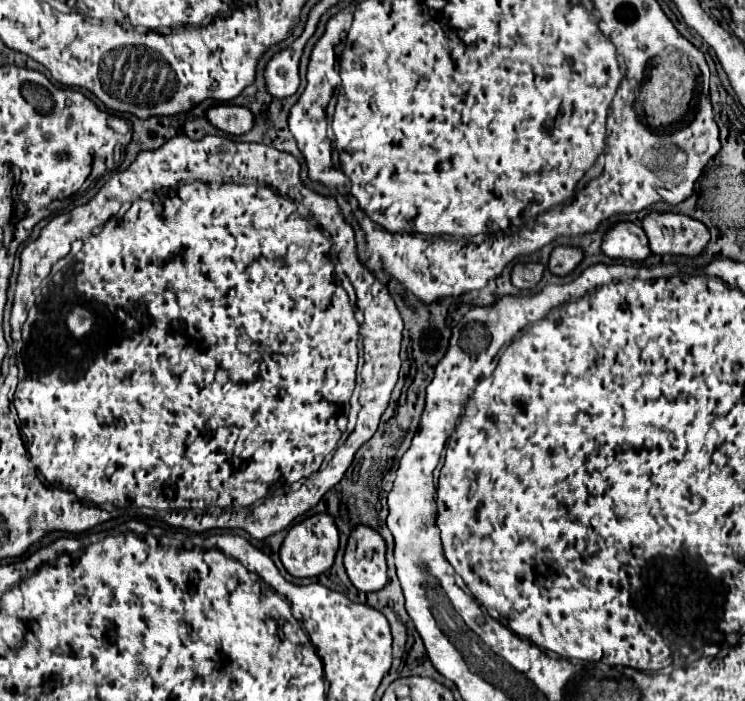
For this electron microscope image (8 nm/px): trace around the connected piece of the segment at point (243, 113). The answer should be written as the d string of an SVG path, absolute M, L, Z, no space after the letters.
M213 104L205 110L205 118L211 126L219 128L225 134L233 134L233 136L241 136L249 132L253 126L253 114L241 106Z

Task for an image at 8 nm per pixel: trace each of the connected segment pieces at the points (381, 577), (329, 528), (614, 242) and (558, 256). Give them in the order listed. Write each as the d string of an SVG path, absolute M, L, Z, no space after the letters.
M357 526L351 532L345 550L345 570L359 592L379 592L387 584L385 542L375 530Z
M323 512L323 514L315 514L315 516L309 516L305 520L297 522L289 530L289 534L285 536L285 540L281 544L281 550L279 550L279 556L281 556L281 562L283 562L285 570L291 576L313 578L313 576L319 576L319 574L327 572L333 566L337 548L339 548L339 530L337 530L335 518L327 512Z
M633 222L615 224L605 234L601 250L609 258L621 258L621 260L633 260L633 262L643 262L645 258L651 256L645 230Z
M559 246L553 250L551 254L551 260L549 260L549 270L555 274L555 276L567 276L571 274L579 262L583 260L583 252L579 248L565 248L565 246Z

